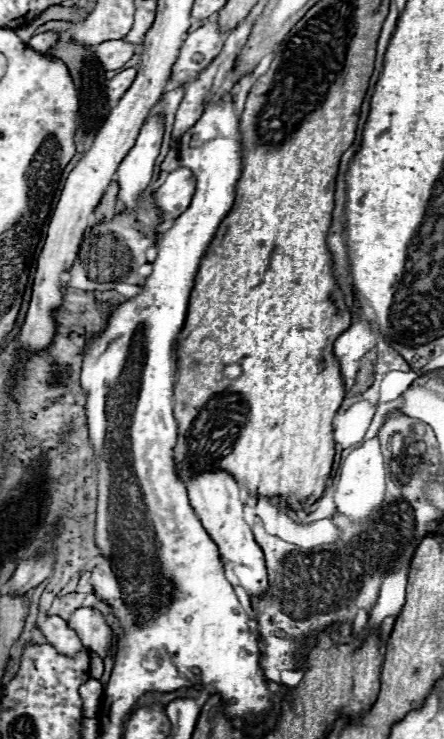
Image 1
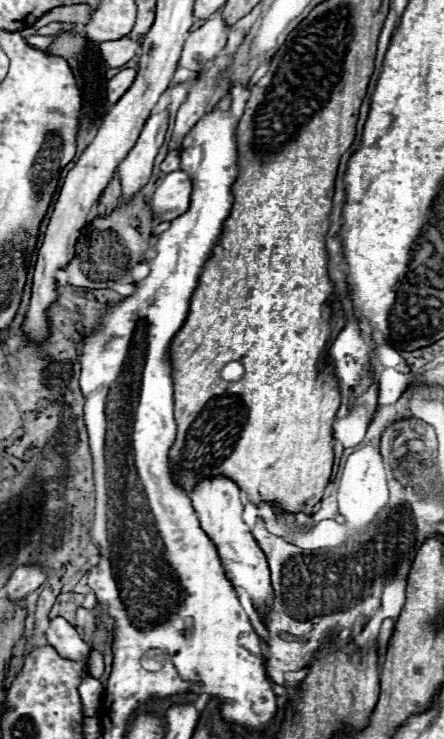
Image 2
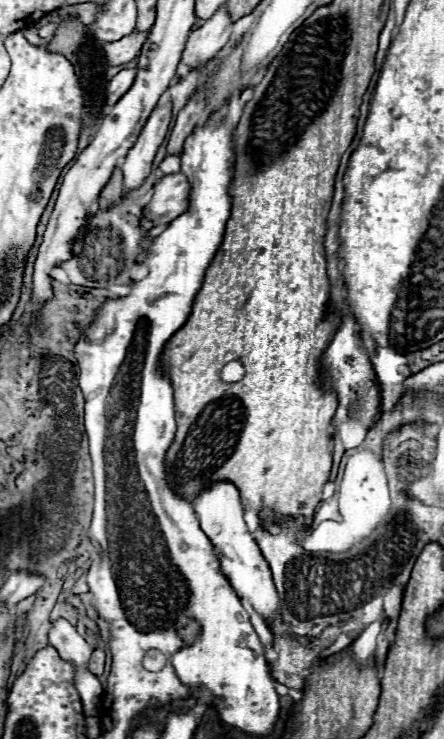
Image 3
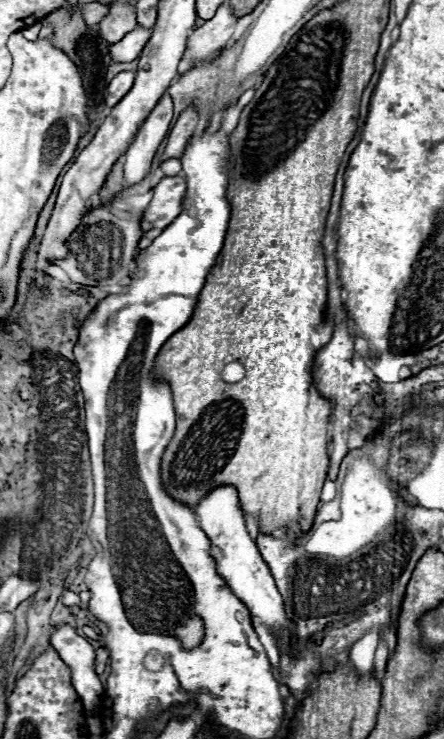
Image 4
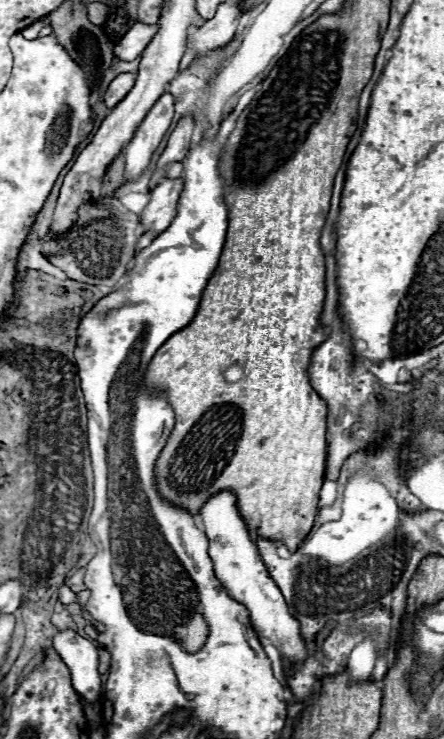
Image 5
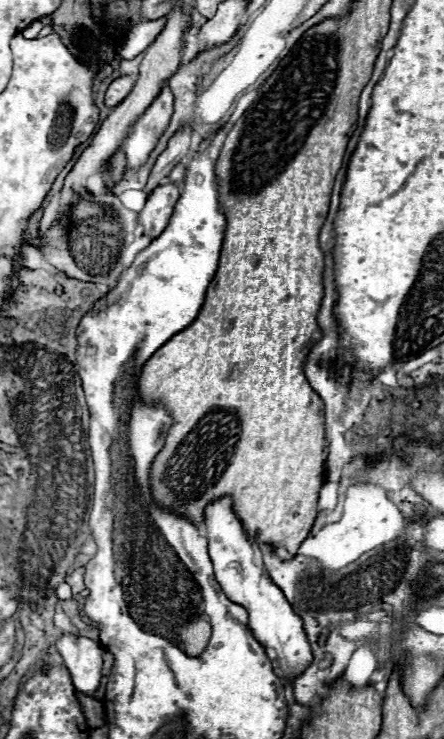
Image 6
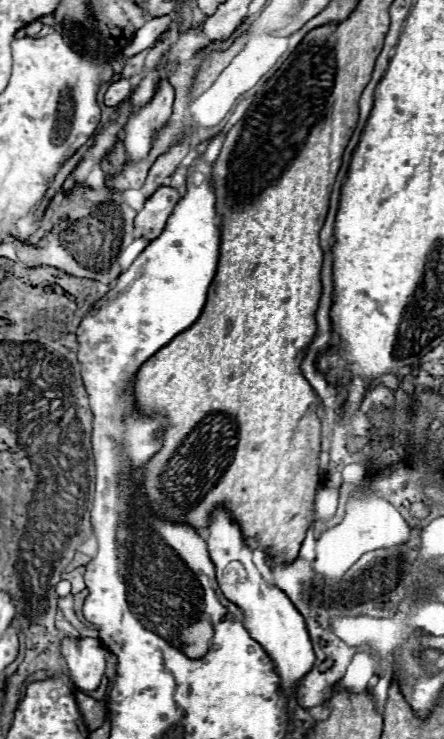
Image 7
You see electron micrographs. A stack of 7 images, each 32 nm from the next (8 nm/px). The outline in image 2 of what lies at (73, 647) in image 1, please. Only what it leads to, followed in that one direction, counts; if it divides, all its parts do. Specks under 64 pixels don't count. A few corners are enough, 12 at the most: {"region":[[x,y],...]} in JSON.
{"region":[[64,618],[48,622],[48,644],[60,656],[80,660],[90,654],[76,628]]}

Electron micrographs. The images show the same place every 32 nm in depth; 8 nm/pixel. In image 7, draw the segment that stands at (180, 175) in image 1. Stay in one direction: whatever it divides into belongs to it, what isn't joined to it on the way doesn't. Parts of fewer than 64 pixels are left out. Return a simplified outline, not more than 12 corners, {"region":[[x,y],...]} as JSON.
{"region":[[160,186],[136,216],[148,240],[160,236],[180,194]]}

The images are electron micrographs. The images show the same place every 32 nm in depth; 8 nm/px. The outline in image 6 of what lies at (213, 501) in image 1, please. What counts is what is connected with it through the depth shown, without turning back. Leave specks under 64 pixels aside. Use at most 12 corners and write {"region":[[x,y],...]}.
{"region":[[222,496],[204,530],[216,580],[276,650],[284,680],[310,664],[302,620],[254,562]]}

